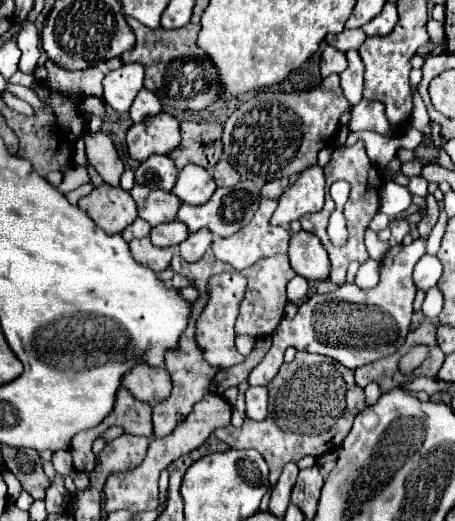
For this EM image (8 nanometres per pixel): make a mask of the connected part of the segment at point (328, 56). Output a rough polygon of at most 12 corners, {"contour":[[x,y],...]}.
{"contour":[[326,46],[322,52],[322,76],[346,70],[344,52]]}

